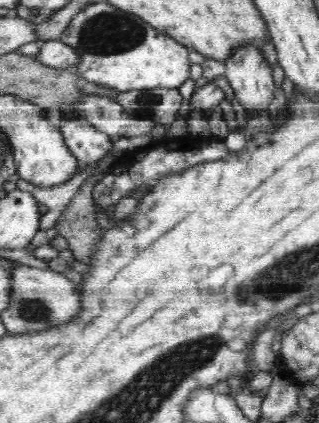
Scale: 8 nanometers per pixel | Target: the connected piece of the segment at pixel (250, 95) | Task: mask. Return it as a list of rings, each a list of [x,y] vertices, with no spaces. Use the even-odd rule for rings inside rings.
[[[245,44],[235,48],[224,61],[225,78],[246,113],[261,108],[266,112],[275,96],[273,71],[261,51],[255,44]]]

